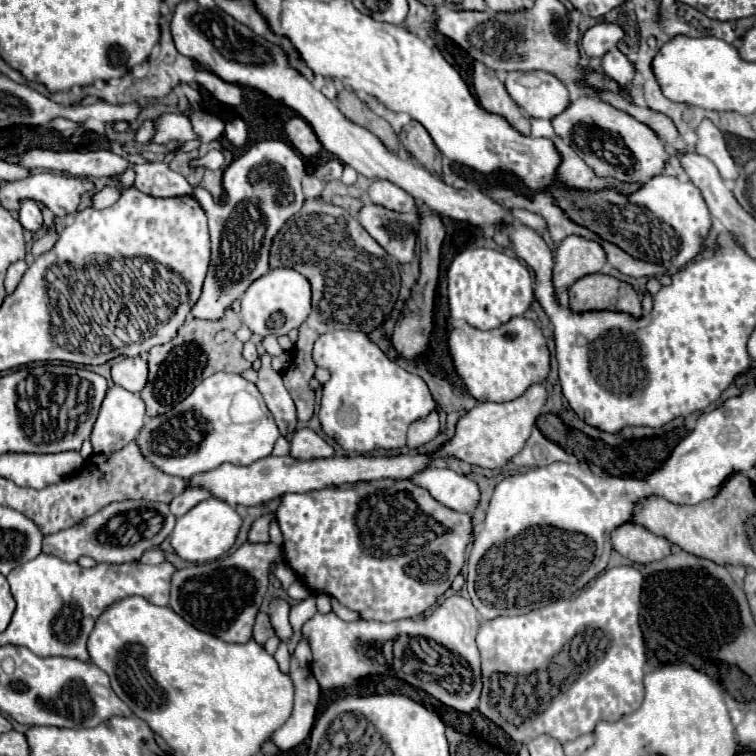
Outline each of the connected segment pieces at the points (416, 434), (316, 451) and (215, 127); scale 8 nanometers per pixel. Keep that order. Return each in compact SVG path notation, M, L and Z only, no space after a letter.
M433 410L425 420L413 422L407 432L407 448L415 450L439 434L439 414Z
M303 428L303 430L297 430L293 434L289 456L295 460L329 458L329 456L333 456L333 448L323 438L319 438L313 430Z
M193 112L191 124L193 124L193 130L201 136L201 142L217 140L225 130L225 122L207 112Z

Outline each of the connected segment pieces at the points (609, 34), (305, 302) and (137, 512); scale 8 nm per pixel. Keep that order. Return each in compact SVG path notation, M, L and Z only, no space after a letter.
M601 22L583 34L581 44L589 58L603 58L611 48L617 46L621 38L623 38L623 30L619 24Z
M275 268L257 278L241 296L243 324L257 336L281 336L299 328L311 312L311 286L305 276L291 268Z
M123 500L111 502L95 516L87 516L79 524L55 532L43 538L43 552L59 556L67 562L77 562L81 556L91 556L97 562L109 564L123 564L123 562L137 562L141 554L149 548L157 548L173 530L175 516L169 510L169 504L151 502L151 500Z

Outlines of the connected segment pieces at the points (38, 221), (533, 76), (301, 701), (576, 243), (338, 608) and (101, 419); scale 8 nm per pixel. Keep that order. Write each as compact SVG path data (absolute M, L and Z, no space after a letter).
M23 200L23 204L19 206L19 222L25 230L31 230L31 232L41 230L43 226L41 208L33 200Z
M509 72L505 88L513 102L531 118L555 118L569 104L569 92L549 72Z
M291 656L291 672L289 678L295 686L295 706L289 720L271 734L271 744L279 750L291 750L299 746L311 732L317 702L319 702L319 684L309 666L301 666L295 656Z
M579 236L565 238L557 252L555 252L555 266L553 266L553 290L555 298L559 300L563 292L571 288L571 284L587 274L601 272L605 264L603 248Z
M331 598L331 606L333 606L333 612L341 618L341 620L359 620L361 616L349 608L345 608L343 604L339 604L335 598Z
M119 386L109 388L91 432L93 452L111 454L121 450L139 436L143 424L145 424L143 400L137 394L127 392L125 388Z

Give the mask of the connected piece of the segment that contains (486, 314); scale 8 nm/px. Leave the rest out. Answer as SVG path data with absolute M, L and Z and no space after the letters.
M467 248L447 270L447 302L451 318L465 320L479 330L493 330L515 316L523 316L533 302L533 280L523 262L491 248Z

